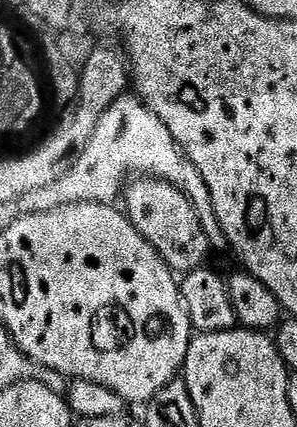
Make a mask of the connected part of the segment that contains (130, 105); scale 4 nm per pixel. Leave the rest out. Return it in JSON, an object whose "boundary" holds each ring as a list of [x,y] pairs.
{"boundary":[[[138,97],[118,99],[103,114],[101,121],[97,121],[97,129],[93,129],[93,137],[89,137],[86,147],[74,156],[73,162],[60,174],[59,180],[39,190],[38,206],[50,209],[69,203],[114,204],[114,199],[120,198],[123,178],[127,174],[131,174],[131,177],[163,180],[176,187],[191,203],[207,237],[211,241],[220,238],[219,219],[215,215],[211,194],[201,173],[183,154],[165,121],[161,121],[161,117],[150,111]]]}

